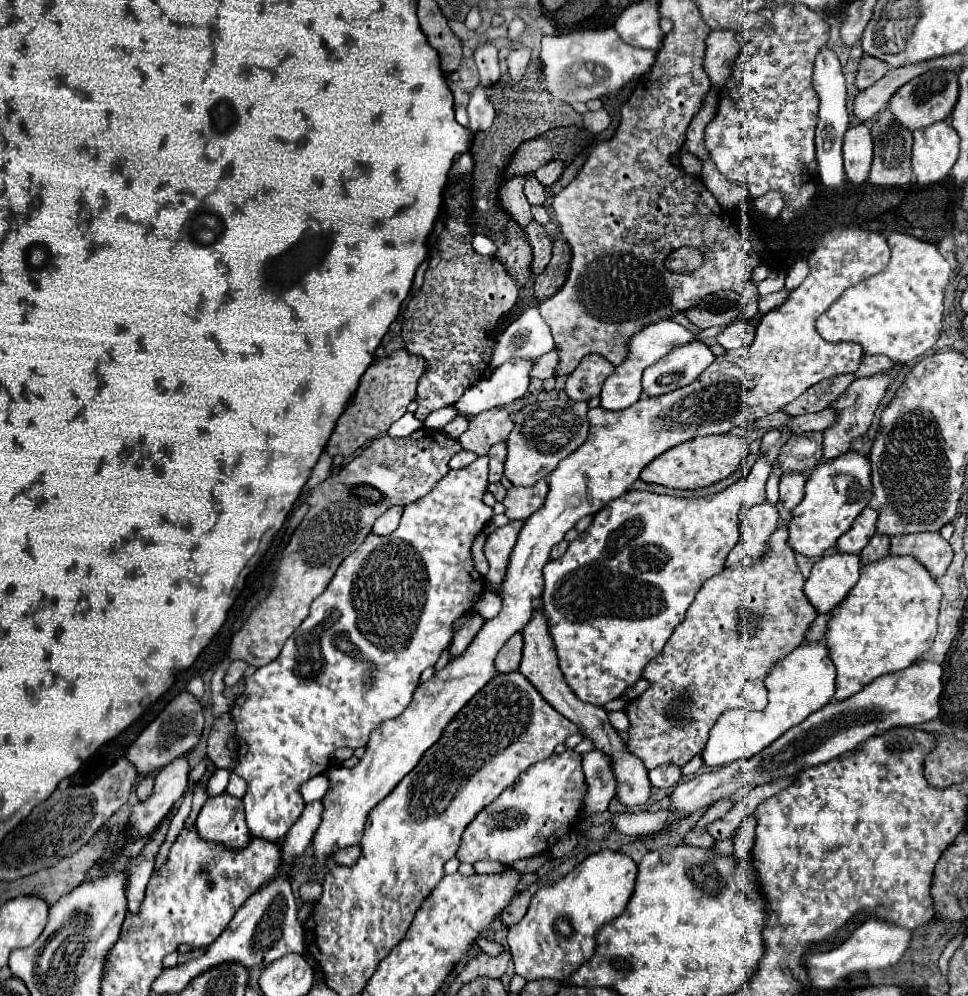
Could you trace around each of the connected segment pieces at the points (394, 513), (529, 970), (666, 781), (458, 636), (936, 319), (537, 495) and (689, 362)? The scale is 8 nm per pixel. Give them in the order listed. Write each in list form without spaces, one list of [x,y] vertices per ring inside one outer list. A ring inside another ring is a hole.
[[[392,506],[392,508],[388,508],[376,522],[374,522],[374,528],[372,528],[372,532],[374,534],[378,534],[378,536],[386,536],[386,534],[392,534],[396,528],[398,528],[398,524],[400,524],[400,518],[402,518],[402,506]]]
[[[604,850],[588,856],[556,884],[540,888],[534,894],[526,916],[508,928],[508,944],[516,974],[526,980],[570,980],[570,976],[596,952],[598,930],[618,918],[628,906],[636,874],[638,866],[632,858],[622,852]]]
[[[676,764],[658,766],[649,771],[650,782],[656,788],[672,788],[680,782],[680,778],[682,778],[682,768]]]
[[[472,614],[462,626],[460,630],[454,634],[454,640],[452,640],[452,646],[450,646],[450,658],[458,658],[468,646],[470,642],[474,640],[474,636],[480,632],[480,628],[484,626],[484,618],[480,614]]]
[[[894,232],[888,236],[888,246],[890,246],[890,264],[884,272],[848,288],[832,306],[830,312],[824,312],[816,328],[824,340],[832,342],[844,342],[844,340],[854,340],[860,342],[864,348],[864,354],[884,354],[894,362],[910,362],[928,350],[934,348],[940,330],[942,330],[942,312],[944,312],[944,290],[948,286],[950,278],[950,264],[944,260],[944,256],[938,252],[934,244],[922,242],[914,236]]]
[[[540,480],[532,488],[512,486],[506,492],[502,504],[506,506],[506,516],[510,520],[528,520],[540,506],[544,506],[548,496],[548,482]]]
[[[690,342],[672,350],[654,366],[644,370],[642,386],[648,396],[662,396],[682,386],[692,384],[712,362],[712,350],[702,342]]]

